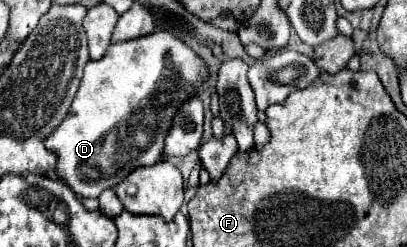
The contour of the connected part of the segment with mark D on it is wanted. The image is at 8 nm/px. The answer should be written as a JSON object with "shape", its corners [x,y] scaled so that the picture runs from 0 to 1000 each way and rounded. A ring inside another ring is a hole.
{"shape":[[[378,126],[373,142],[359,142],[359,150],[339,150],[339,158],[324,158],[324,166],[305,166],[305,174],[280,174],[280,182],[270,182],[251,239],[221,247],[221,255],[211,263],[206,312],[201,312],[201,328],[197,328],[197,352],[192,352],[192,377],[187,377],[187,393],[182,393],[182,409],[177,409],[172,449],[162,457],[157,490],[152,490],[152,498],[128,530],[128,547],[113,563],[113,603],[118,603],[123,619],[133,619],[138,644],[143,644],[143,652],[138,652],[138,709],[182,773],[182,789],[197,789],[197,798],[211,806],[211,798],[241,798],[256,765],[275,765],[275,757],[290,749],[310,709],[319,709],[334,676],[344,676],[344,668],[378,668],[378,660],[393,652],[393,636],[398,636],[403,547],[413,538],[413,514],[423,506],[423,466],[432,457],[437,433],[447,433],[447,417],[452,417],[462,393],[472,393],[472,385],[486,377],[486,360],[496,352],[496,336],[506,328],[506,312],[511,312],[511,296],[506,296],[501,247],[491,247],[486,223],[482,223],[467,190],[457,190],[442,158],[432,158],[432,150],[418,142],[413,126]]]}

